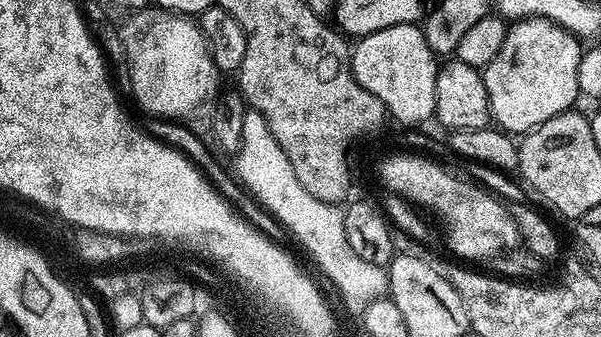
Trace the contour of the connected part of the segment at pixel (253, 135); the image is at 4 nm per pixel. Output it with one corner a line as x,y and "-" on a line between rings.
249,109
243,121
241,144
235,152
237,158
236,178
242,187
269,212
277,218
286,232
289,231
301,242
301,247
317,262
317,267
333,282
335,290
341,294
344,310
349,313
364,312
366,307
373,306
378,299
386,298
389,290
389,273
386,268
371,265
351,249
345,232
345,213
340,206
322,203
295,177
287,153
275,141
267,121
258,111

